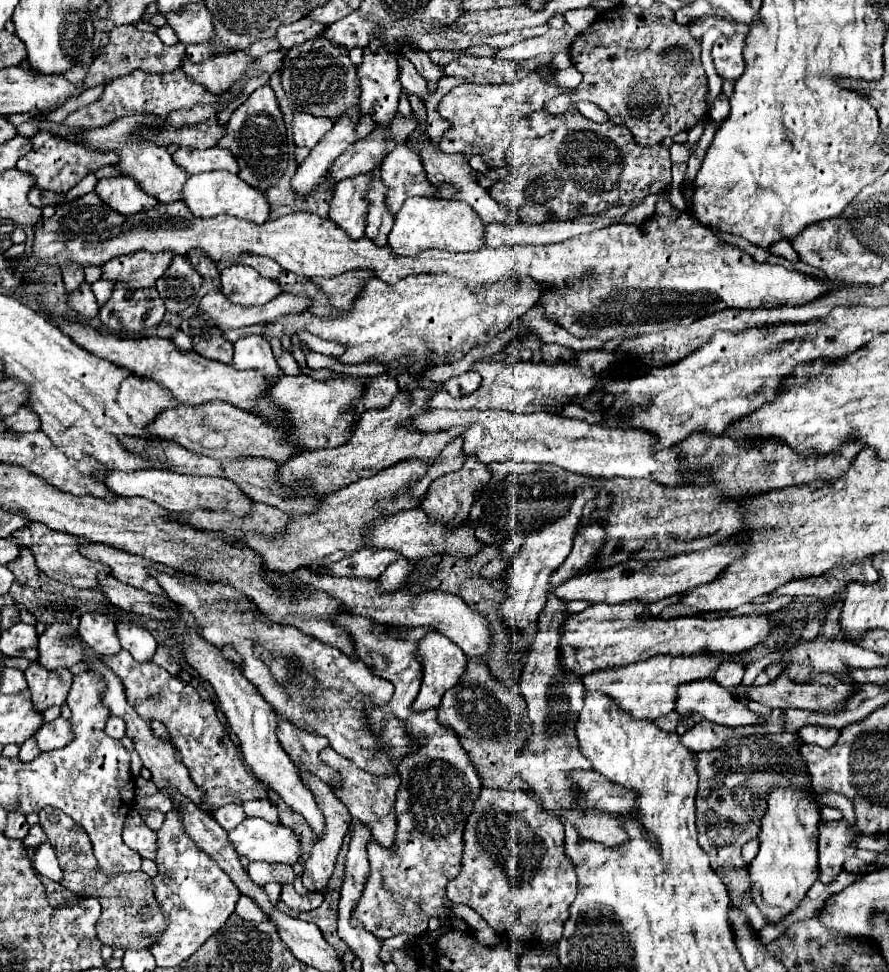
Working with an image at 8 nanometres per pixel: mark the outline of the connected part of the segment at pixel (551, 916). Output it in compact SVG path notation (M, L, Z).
M481 789L463 831L461 873L447 885L447 897L477 911L505 943L559 943L569 907L577 895L577 875L563 849L565 831L555 817L543 817L539 803L527 791Z

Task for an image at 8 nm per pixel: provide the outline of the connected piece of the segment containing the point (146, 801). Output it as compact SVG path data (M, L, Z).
M159 791L159 793L151 795L151 797L137 797L135 809L137 811L141 811L141 809L157 809L157 811L167 813L167 811L173 809L173 805L171 805L171 799Z

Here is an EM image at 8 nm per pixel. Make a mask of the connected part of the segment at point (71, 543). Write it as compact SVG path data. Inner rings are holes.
M29 523L25 525L23 529L17 529L13 533L13 537L23 545L27 547L33 557L35 557L35 563L39 565L39 569L53 577L55 581L61 581L61 583L69 583L73 587L79 587L79 589L91 589L91 587L97 587L97 575L99 573L107 573L107 567L99 561L91 561L87 557L83 557L79 553L79 547L77 547L77 539L75 535L65 535L61 531L53 531L49 529L47 525L39 525L39 523ZM69 553L75 553L71 559L69 559Z

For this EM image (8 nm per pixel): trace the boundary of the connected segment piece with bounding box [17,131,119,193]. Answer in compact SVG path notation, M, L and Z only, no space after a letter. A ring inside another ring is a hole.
M39 131L35 137L31 137L31 143L33 143L31 153L27 153L25 157L21 157L17 161L17 169L35 175L39 189L47 189L47 191L55 191L55 193L67 193L85 175L95 173L97 169L101 169L105 165L117 165L119 163L119 157L115 151L89 149L81 141L75 141L75 139L67 141L65 137L59 137L51 131Z

